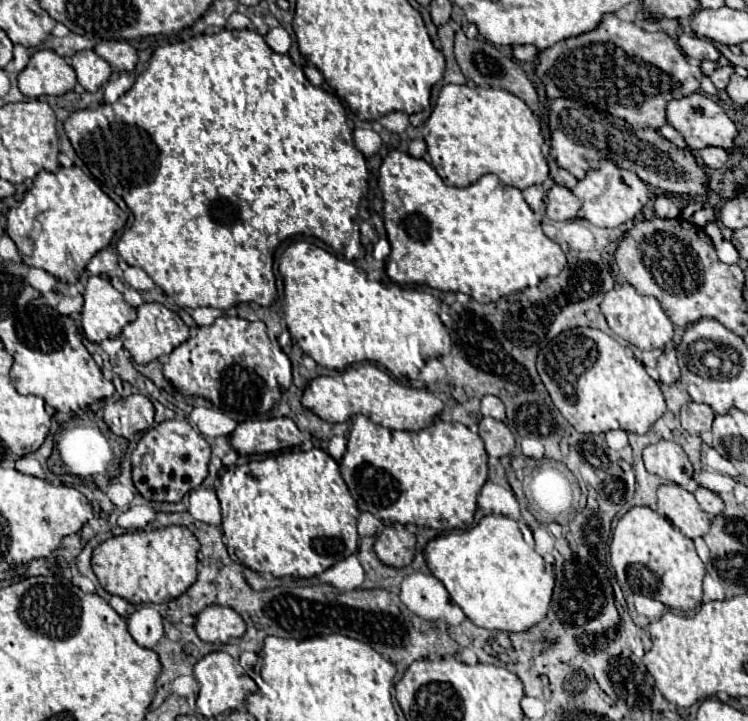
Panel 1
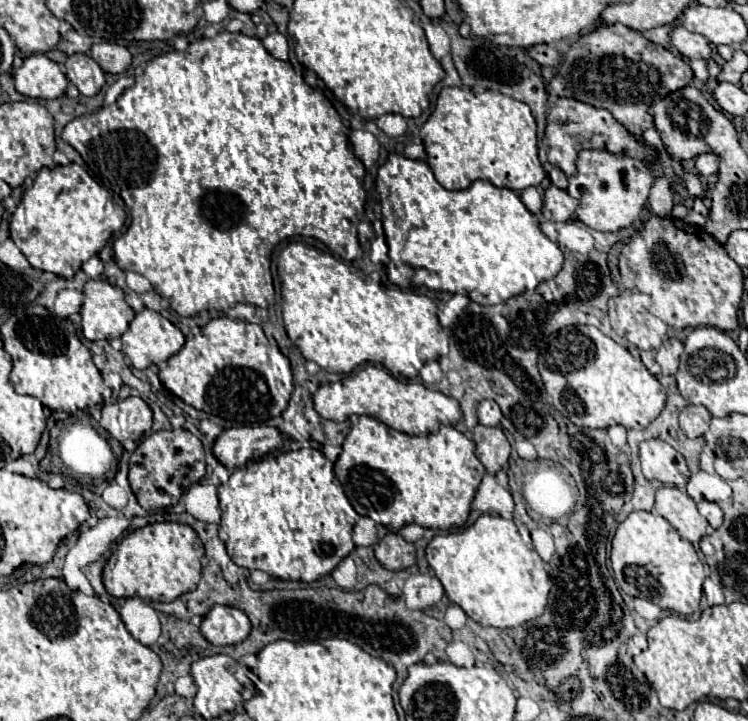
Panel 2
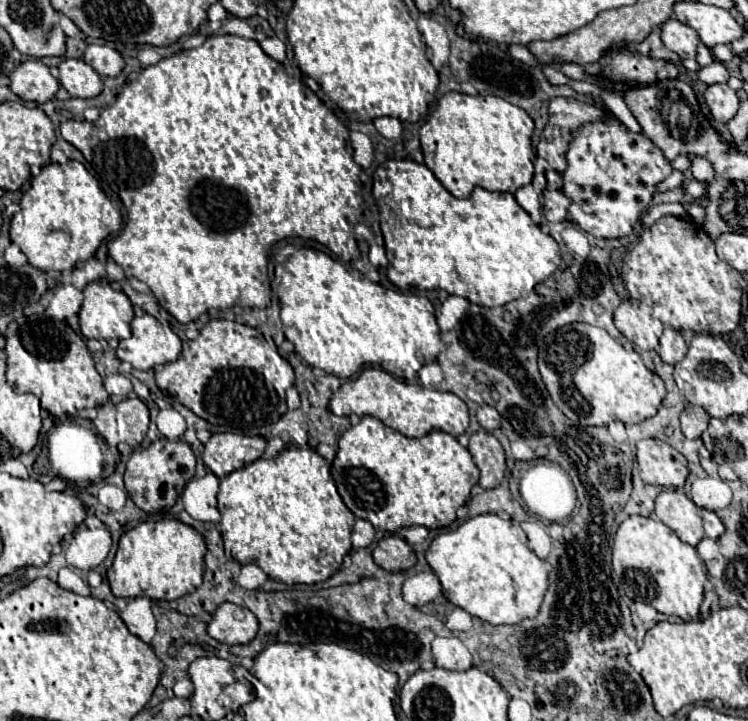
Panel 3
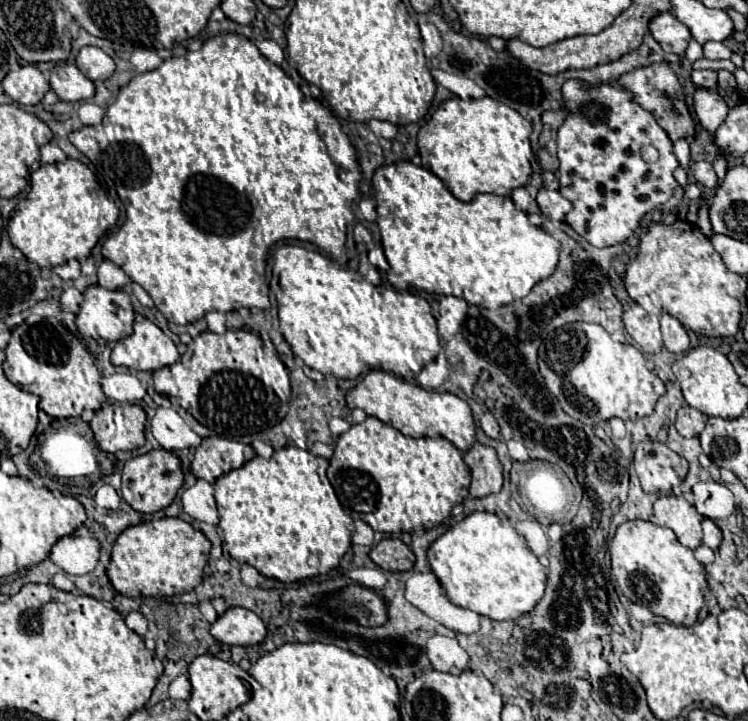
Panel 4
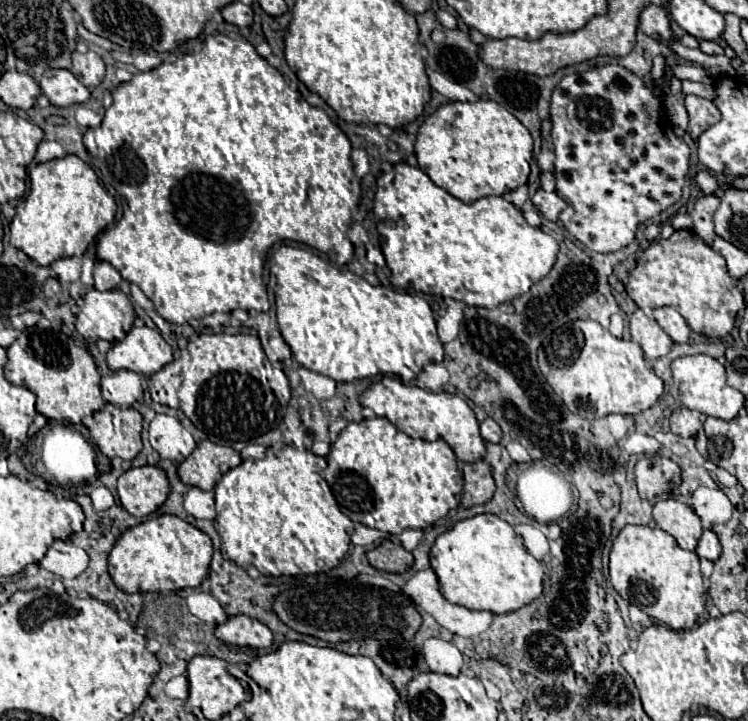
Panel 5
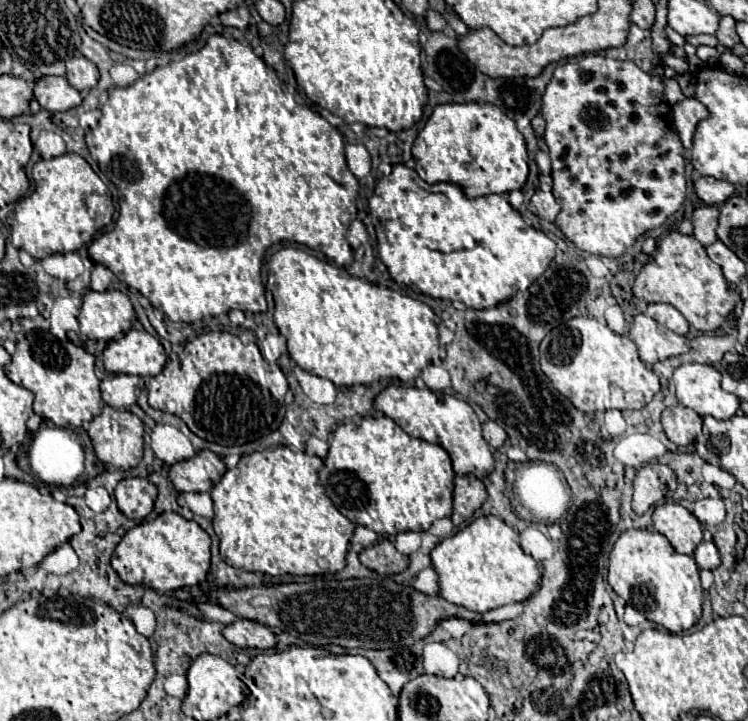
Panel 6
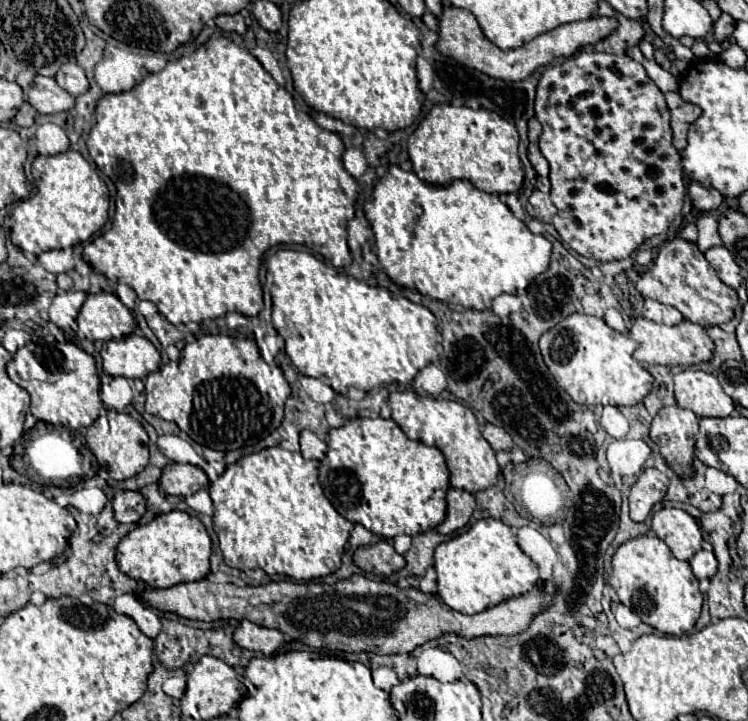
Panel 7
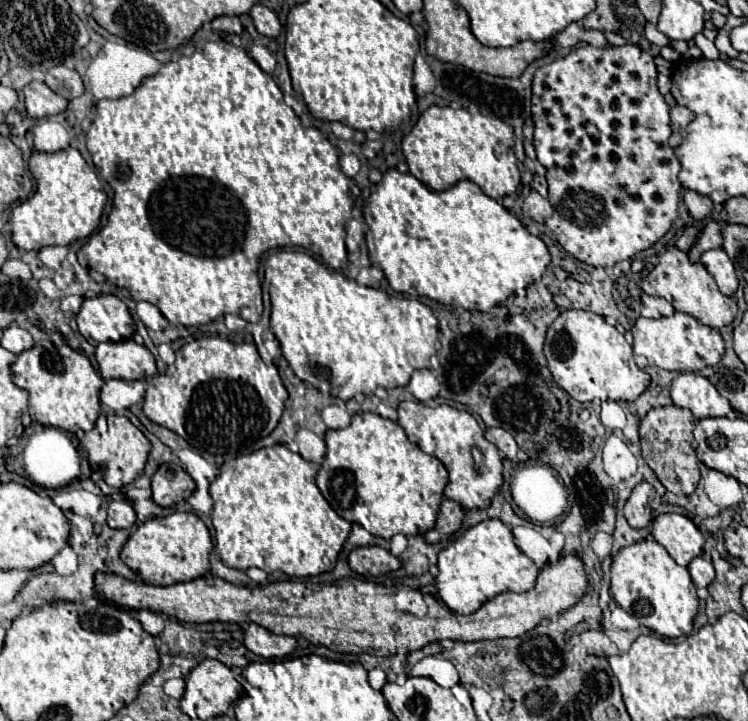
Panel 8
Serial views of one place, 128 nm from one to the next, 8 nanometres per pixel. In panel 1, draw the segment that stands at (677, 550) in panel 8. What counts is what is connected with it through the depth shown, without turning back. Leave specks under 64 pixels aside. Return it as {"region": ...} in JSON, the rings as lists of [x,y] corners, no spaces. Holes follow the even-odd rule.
{"region":[[[662,484],[658,488],[658,514],[668,518],[688,538],[704,536],[710,528],[710,516],[700,508],[694,494],[678,484]]]}

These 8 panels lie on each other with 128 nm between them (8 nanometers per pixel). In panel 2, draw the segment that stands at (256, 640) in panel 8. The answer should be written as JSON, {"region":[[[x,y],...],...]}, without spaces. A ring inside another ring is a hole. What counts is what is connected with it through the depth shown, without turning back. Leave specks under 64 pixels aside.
{"region":[[[212,606],[210,612],[202,618],[200,624],[202,636],[216,644],[216,646],[226,646],[226,644],[240,644],[248,632],[250,632],[250,620],[248,616],[232,606]]]}

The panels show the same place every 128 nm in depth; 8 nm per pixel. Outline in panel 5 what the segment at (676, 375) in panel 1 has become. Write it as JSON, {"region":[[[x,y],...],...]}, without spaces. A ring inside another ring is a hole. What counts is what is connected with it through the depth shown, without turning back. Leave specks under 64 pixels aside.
{"region":[[[656,308],[654,310],[654,318],[658,320],[660,328],[672,338],[674,344],[686,344],[688,336],[690,336],[690,326],[686,324],[686,320],[674,310],[674,308]]]}

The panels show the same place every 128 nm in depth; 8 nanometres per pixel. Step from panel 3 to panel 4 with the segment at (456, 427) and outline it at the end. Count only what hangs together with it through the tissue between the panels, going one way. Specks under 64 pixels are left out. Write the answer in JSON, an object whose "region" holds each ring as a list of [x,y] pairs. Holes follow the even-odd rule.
{"region":[[[372,370],[364,376],[362,382],[358,382],[354,388],[346,394],[348,408],[360,408],[368,416],[374,416],[392,428],[400,430],[404,436],[410,438],[424,438],[424,436],[442,436],[450,440],[458,450],[466,452],[470,444],[474,444],[474,418],[470,406],[450,392],[430,392],[416,384],[408,384],[400,380],[398,376],[384,372],[384,370]]]}

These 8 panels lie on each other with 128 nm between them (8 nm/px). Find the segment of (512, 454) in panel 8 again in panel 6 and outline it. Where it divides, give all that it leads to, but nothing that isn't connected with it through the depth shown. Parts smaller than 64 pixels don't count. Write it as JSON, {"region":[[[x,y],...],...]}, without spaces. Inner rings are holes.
{"region":[[[488,420],[482,428],[484,428],[484,438],[486,438],[486,442],[488,442],[492,448],[500,448],[500,446],[504,444],[506,432],[504,432],[496,422]]]}

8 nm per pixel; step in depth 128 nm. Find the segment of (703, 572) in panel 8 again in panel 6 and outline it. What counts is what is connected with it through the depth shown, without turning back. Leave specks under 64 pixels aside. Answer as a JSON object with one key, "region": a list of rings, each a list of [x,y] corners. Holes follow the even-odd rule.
{"region":[[[702,540],[694,552],[694,560],[698,564],[698,568],[708,568],[708,570],[714,570],[718,568],[720,564],[720,552],[716,548],[714,542],[706,542]]]}

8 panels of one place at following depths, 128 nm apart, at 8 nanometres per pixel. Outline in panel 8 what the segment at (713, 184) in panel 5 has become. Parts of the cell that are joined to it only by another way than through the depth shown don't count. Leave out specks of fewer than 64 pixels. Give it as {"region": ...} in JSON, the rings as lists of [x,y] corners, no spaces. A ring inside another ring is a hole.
{"region":[[[694,190],[684,192],[684,204],[694,220],[706,220],[714,208],[714,202],[708,196],[702,196]]]}

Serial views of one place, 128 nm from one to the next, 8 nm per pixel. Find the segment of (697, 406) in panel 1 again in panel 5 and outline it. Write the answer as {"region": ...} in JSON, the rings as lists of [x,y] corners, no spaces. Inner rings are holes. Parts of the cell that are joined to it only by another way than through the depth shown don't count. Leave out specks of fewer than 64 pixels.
{"region":[[[678,408],[670,416],[670,428],[672,428],[674,434],[688,438],[688,436],[696,436],[698,430],[702,430],[704,420],[706,420],[706,416],[702,412],[688,410],[688,408]]]}

